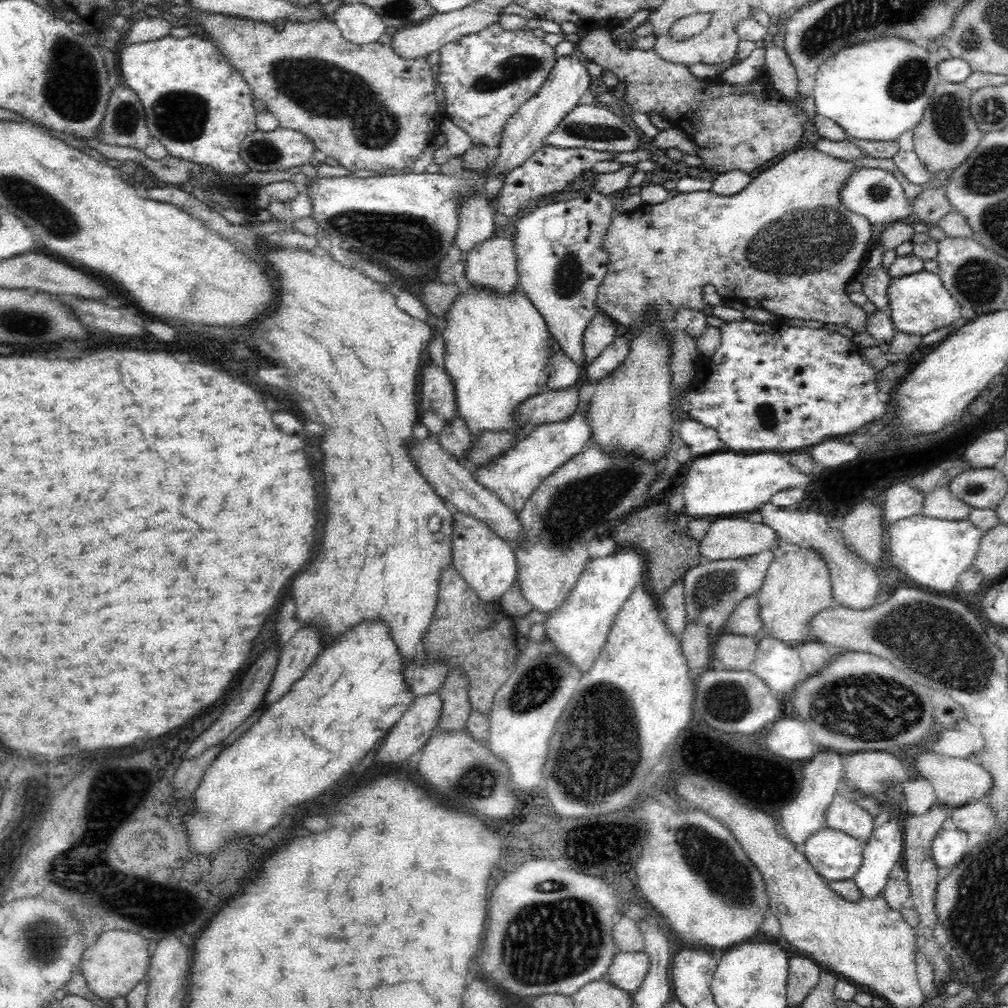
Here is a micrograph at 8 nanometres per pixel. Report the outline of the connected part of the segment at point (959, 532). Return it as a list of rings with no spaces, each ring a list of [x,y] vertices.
[[[922,514],[903,518],[886,526],[888,540],[886,556],[896,568],[902,568],[918,586],[932,590],[956,588],[960,574],[974,562],[980,547],[982,531],[974,528],[967,518],[957,521],[940,520]]]

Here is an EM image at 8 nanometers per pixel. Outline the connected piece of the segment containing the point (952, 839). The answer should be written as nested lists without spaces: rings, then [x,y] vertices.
[[[943,828],[933,837],[929,846],[930,857],[940,870],[960,860],[966,848],[966,832]]]

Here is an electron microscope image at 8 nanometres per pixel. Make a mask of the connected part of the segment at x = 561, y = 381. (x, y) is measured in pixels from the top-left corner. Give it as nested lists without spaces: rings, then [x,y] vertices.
[[[555,346],[554,356],[551,357],[551,369],[546,390],[556,390],[578,386],[582,382],[580,365],[574,359],[568,358],[560,348]]]

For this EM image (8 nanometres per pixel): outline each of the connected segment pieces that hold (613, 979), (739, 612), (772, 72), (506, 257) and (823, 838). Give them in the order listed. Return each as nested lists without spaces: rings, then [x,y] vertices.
[[[617,952],[605,974],[608,983],[629,992],[640,990],[650,968],[650,955],[644,952]]]
[[[757,594],[743,598],[723,627],[725,632],[738,636],[754,637],[757,632],[762,631]]]
[[[783,47],[765,48],[765,66],[776,92],[782,93],[788,100],[795,100],[798,80],[794,66]]]
[[[496,236],[468,252],[465,277],[472,285],[508,296],[520,287],[514,241]]]
[[[824,827],[808,836],[805,844],[805,858],[824,880],[833,885],[835,882],[852,879],[863,864],[864,844],[848,833]]]

